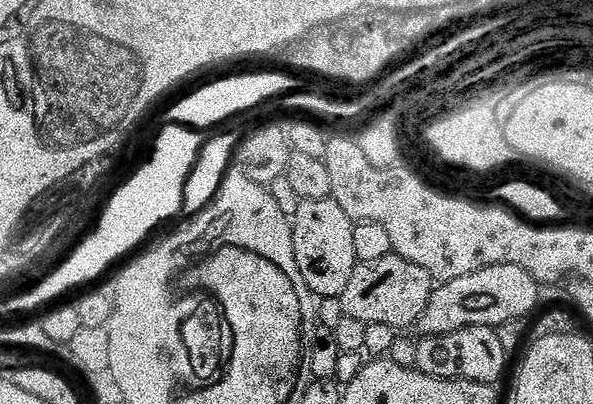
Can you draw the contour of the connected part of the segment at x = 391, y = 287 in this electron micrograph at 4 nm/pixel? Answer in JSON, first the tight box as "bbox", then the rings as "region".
{"bbox":[339,253,435,332],"region":[[[391,253],[383,260],[358,262],[347,288],[343,288],[339,305],[340,313],[351,320],[363,320],[366,326],[387,324],[387,328],[401,332],[410,326],[416,327],[423,316],[435,289],[435,279],[427,268],[403,260],[403,256]]]}

